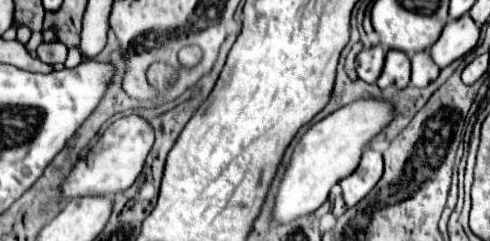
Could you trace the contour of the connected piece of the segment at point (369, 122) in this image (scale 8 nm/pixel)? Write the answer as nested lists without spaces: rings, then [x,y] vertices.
[[[356,100],[338,108],[320,122],[316,122],[296,144],[290,164],[278,186],[272,208],[274,224],[288,224],[296,218],[316,212],[328,198],[328,192],[342,178],[352,174],[358,166],[362,148],[392,120],[392,108],[380,100]]]

